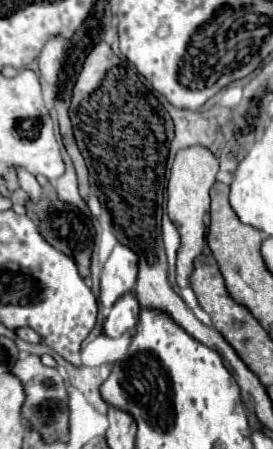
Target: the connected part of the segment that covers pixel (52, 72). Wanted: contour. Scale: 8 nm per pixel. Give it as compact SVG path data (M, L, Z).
M53 38L45 44L41 56L39 56L39 72L45 84L55 84L57 74L61 68L61 58L63 58L63 40Z

